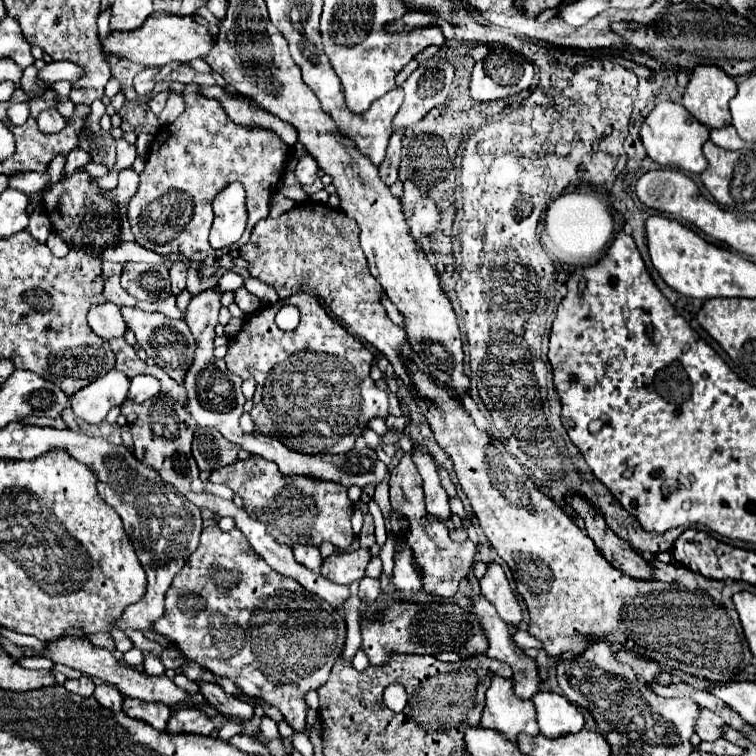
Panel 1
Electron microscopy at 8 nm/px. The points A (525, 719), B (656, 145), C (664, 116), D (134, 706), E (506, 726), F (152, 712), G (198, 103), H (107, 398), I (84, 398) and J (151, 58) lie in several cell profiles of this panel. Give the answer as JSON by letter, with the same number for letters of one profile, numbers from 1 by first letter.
{"A":1,"B":2,"C":2,"D":3,"E":1,"F":3,"G":4,"H":5,"I":5,"J":6}

